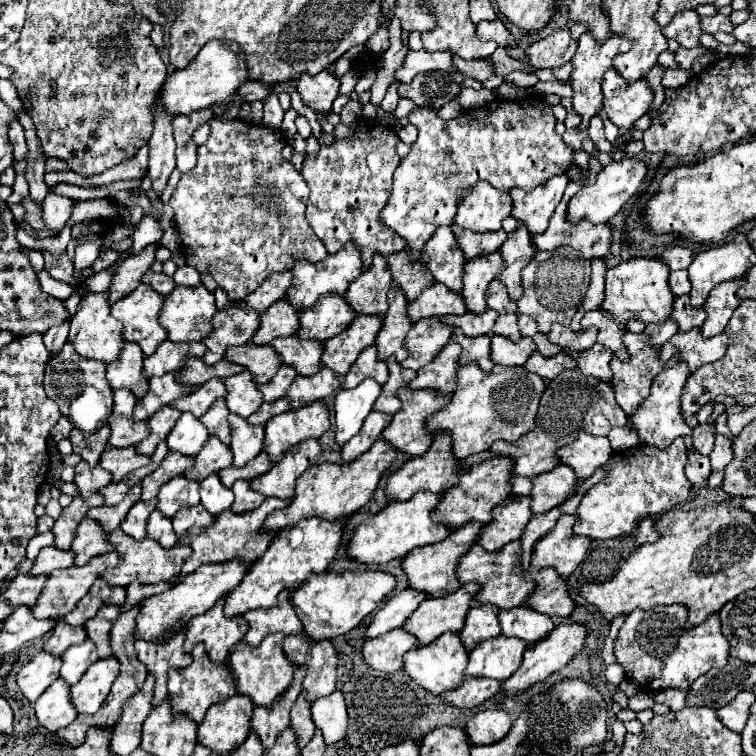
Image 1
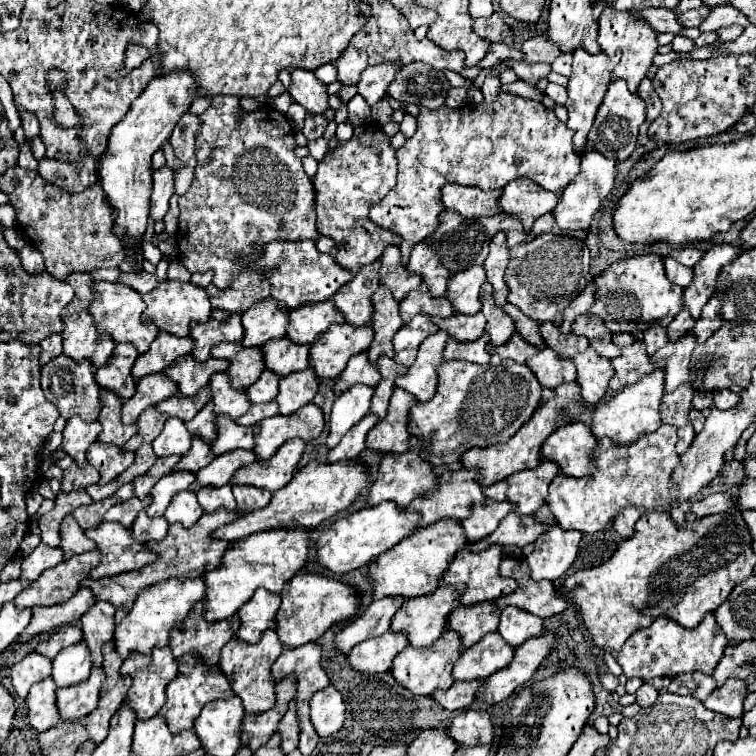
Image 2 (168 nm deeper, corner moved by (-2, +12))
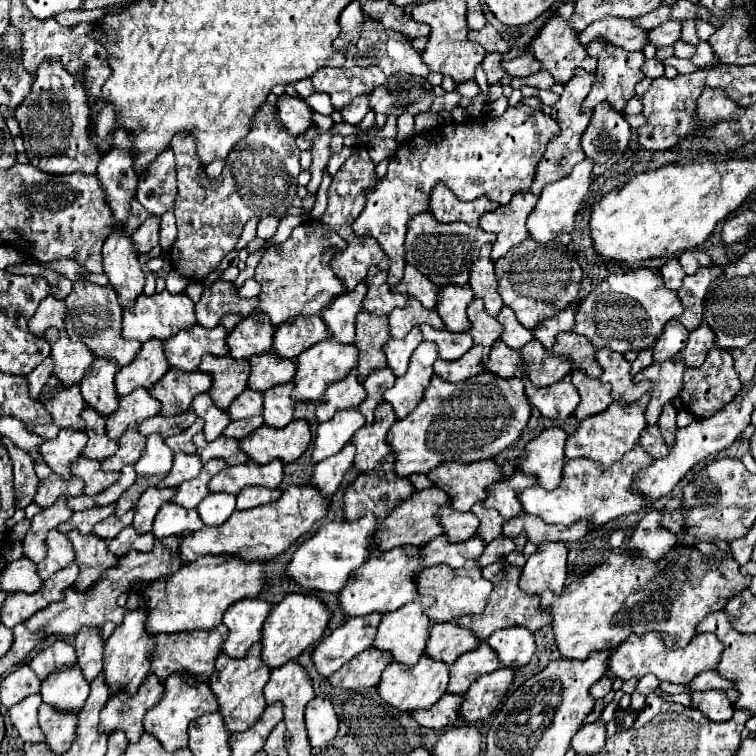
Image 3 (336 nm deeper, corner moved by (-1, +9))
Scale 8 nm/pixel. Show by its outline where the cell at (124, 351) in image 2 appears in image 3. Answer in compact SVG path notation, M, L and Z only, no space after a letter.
M94 359L80 381L80 393L88 407L108 417L118 409L118 395L114 391L114 375L120 367L110 367L102 359Z

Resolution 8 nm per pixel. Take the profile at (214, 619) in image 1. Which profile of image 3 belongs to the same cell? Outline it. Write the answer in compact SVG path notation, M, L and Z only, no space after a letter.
M218 625L210 631L190 631L190 633L162 633L154 637L154 651L148 657L150 659L150 673L156 675L162 683L172 673L190 673L198 681L208 681L208 677L214 673L214 659L220 653L222 643L226 641L226 627Z

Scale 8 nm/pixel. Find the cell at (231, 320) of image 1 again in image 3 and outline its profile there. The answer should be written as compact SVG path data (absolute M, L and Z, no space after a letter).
M194 325L190 331L180 331L174 339L164 341L164 355L172 369L182 369L192 373L198 369L202 355L224 357L226 351L226 335L228 331L218 325L214 329Z

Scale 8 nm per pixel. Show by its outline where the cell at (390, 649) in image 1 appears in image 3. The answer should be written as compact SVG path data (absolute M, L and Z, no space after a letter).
M366 649L358 653L354 659L350 659L344 667L340 667L336 673L328 677L330 685L340 689L368 689L376 687L380 683L380 675L384 667L390 663L390 655L374 649Z

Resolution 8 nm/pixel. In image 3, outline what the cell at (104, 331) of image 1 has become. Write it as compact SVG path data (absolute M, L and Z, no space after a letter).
M58 329L46 331L44 339L52 347L52 351L50 351L50 359L54 361L52 375L64 387L72 387L72 385L80 383L82 373L88 371L94 355L90 355L90 351L86 351L86 347L82 347L82 343L70 343L70 339L66 339L66 333L58 331Z

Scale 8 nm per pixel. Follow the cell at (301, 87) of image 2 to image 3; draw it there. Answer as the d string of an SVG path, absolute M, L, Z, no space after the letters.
M290 95L278 97L276 117L278 117L278 123L294 137L302 135L312 125L310 121L312 111L300 97L290 97Z

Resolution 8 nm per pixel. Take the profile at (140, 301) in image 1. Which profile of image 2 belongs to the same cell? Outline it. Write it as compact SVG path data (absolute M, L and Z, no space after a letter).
M97 282L93 290L101 294L89 306L89 312L93 314L93 320L95 320L97 328L103 330L103 332L109 332L115 342L135 344L139 354L147 352L147 348L151 346L155 336L159 334L159 328L155 328L155 324L151 320L143 320L143 310L147 308L147 304L143 302L141 294L137 290L133 290L131 286L111 284L111 282Z

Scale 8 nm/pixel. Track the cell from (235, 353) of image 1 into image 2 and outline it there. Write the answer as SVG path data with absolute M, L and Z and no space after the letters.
M221 342L211 350L211 356L231 360L231 366L227 372L229 372L231 384L235 384L235 388L251 386L265 370L263 352L259 346L247 348L241 342Z

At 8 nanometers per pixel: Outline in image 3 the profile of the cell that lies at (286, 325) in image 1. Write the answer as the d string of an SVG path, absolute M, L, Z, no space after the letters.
M248 315L234 327L232 333L228 333L228 355L234 359L250 359L252 355L268 353L272 337L274 327L266 315Z

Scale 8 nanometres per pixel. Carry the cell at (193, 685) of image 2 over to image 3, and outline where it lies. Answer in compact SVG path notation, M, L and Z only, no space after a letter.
M174 673L166 679L162 701L144 715L144 733L154 735L166 751L178 751L186 747L188 725L204 713L218 711L218 701L210 693L208 683L198 683L192 675Z

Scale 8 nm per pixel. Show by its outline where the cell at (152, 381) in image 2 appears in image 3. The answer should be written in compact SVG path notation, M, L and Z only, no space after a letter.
M136 389L130 395L120 397L118 411L106 417L106 435L118 441L130 423L140 423L154 415L158 415L158 403L150 399L148 389Z

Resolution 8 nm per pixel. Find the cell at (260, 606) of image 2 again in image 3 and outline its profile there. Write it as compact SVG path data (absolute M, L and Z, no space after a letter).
M242 599L230 605L222 621L230 633L222 645L222 653L232 659L242 659L246 651L260 641L262 623L268 617L270 607L270 603L260 599Z

